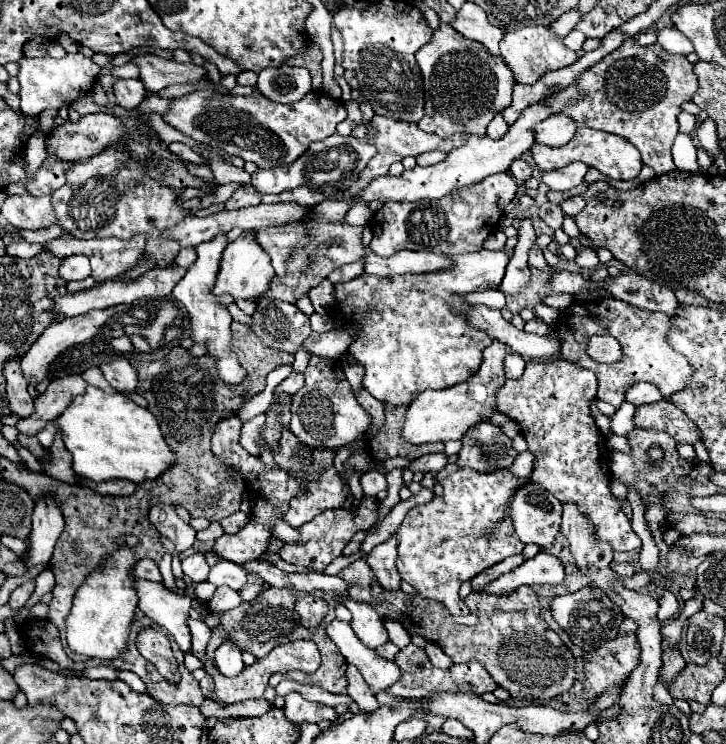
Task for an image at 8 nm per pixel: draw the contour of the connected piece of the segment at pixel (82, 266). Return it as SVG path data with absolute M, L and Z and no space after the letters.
M69 256L61 264L61 278L65 278L67 282L85 280L89 274L91 274L91 266L89 266L89 258L85 256Z

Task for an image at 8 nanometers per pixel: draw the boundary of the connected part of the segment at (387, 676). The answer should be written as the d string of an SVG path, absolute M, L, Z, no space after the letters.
M333 620L325 626L325 632L333 640L333 644L339 648L339 652L345 656L345 660L359 668L365 682L373 690L373 694L385 690L387 686L395 684L401 678L399 676L401 670L395 666L395 662L389 662L389 660L377 656L375 650L367 648L355 636L355 632L351 630L351 626L347 622Z

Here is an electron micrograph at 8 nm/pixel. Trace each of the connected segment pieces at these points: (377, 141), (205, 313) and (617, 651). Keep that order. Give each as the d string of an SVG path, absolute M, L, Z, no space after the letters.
M373 116L371 128L375 130L375 136L371 138L371 142L377 146L377 154L371 158L369 166L361 172L361 178L359 178L349 190L337 192L333 198L341 198L341 194L353 194L353 190L361 190L361 186L363 186L365 182L369 182L369 180L373 180L373 178L377 178L377 176L385 176L385 174L389 172L389 166L391 166L393 162L403 160L405 156L419 156L419 154L431 152L431 150L449 152L449 150L453 150L453 148L457 148L457 146L463 146L463 144L467 142L467 136L463 136L463 134L455 134L453 138L441 140L441 138L437 138L435 134L423 132L423 130L421 130L417 124L413 124L413 122L395 122L393 118L385 118L385 116Z
M221 234L221 238L215 238L213 242L205 242L201 246L195 248L197 252L197 260L195 264L189 266L185 278L181 278L181 282L173 288L173 296L187 308L189 318L191 318L191 340L195 344L205 342L207 346L207 354L215 358L217 364L217 376L219 380L223 380L225 384L239 384L245 378L245 368L239 364L237 354L231 346L231 318L229 312L223 308L229 302L233 302L233 298L217 298L211 294L211 288L215 284L217 278L217 270L219 270L219 260L221 254L227 246L227 238L225 234Z
M635 632L605 642L585 658L585 690L583 696L593 700L613 686L623 686L625 678L639 662L639 642Z

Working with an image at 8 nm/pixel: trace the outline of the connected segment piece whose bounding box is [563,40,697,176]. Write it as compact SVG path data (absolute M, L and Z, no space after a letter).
M635 40L625 42L625 46L597 62L593 70L587 70L577 84L587 96L563 112L581 126L619 134L633 142L641 152L643 164L653 168L657 176L675 170L671 146L679 132L677 114L681 104L697 92L697 76L685 56L669 56L659 44L639 46Z

